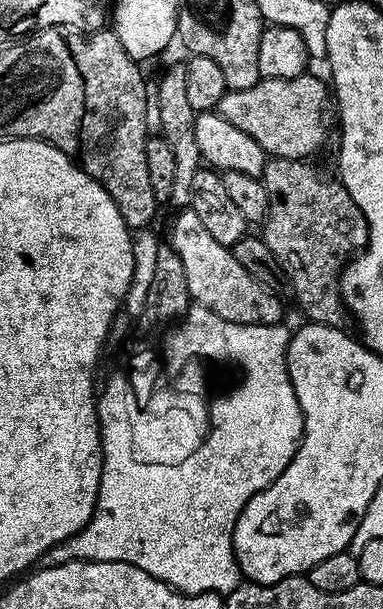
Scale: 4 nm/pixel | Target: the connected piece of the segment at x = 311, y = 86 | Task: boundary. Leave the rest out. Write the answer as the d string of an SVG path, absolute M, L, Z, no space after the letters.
M305 72L293 78L261 78L254 88L242 88L241 90L227 90L218 100L215 113L221 114L230 124L242 128L246 136L258 140L262 144L264 153L273 158L298 158L311 159L312 153L324 142L324 109L330 106L330 90L320 78L315 78L312 72Z

